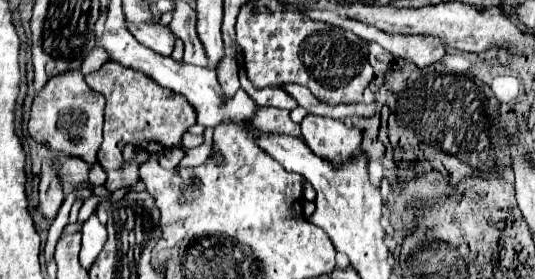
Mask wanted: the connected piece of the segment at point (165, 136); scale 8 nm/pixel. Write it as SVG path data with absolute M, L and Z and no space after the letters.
M107 62L103 68L99 68L93 74L85 76L85 82L91 90L105 96L105 130L103 130L103 144L97 152L97 160L107 172L105 188L109 192L115 192L123 186L139 182L139 166L125 166L123 160L119 160L119 154L123 152L123 146L131 144L137 148L183 148L181 138L183 134L195 124L195 110L185 102L185 98L169 88L161 88L157 82L147 78L145 74L139 74L137 70L125 68L117 62Z

